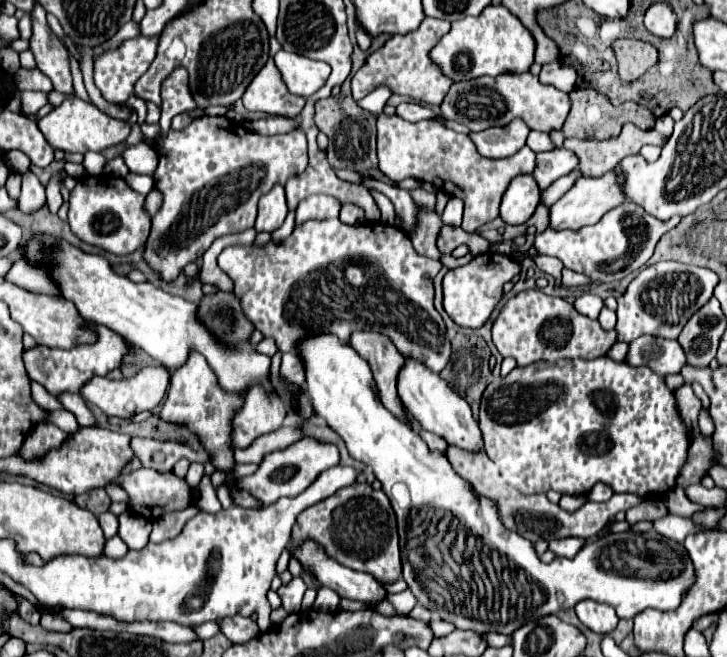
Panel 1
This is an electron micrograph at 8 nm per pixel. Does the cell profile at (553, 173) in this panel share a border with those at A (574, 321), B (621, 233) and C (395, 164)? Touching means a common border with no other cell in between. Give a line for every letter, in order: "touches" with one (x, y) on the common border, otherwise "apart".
A: apart
B: apart
C: touches (535, 163)

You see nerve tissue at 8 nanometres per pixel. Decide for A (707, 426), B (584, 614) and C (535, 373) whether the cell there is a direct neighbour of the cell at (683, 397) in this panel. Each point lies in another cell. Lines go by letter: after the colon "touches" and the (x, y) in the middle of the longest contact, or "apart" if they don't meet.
A: touches (697, 421)
B: apart
C: touches (681, 415)

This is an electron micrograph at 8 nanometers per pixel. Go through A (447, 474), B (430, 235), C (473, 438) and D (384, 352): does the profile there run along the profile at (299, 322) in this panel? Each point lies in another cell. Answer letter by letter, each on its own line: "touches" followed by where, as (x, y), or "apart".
A: touches (321, 333)
B: touches (420, 253)
C: touches (422, 363)
D: touches (380, 333)

